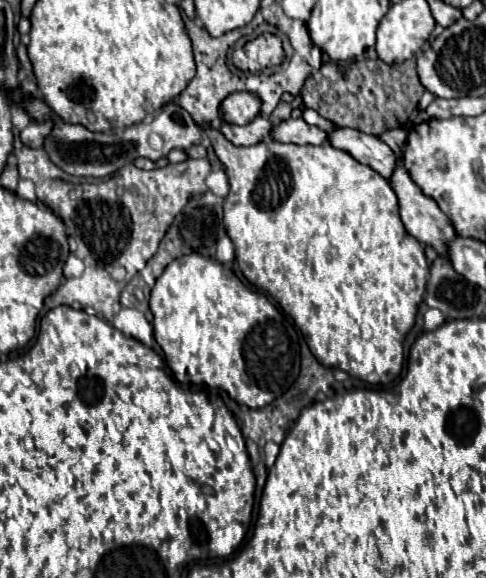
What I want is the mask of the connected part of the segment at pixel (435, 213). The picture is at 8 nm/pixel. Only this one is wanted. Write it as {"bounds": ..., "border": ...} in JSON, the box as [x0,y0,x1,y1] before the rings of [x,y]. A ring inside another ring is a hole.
{"bounds":[390,157,456,255],"border":[[[396,157],[396,165],[394,165],[392,177],[390,177],[390,185],[392,185],[392,189],[394,189],[396,197],[398,197],[400,217],[402,217],[402,223],[404,223],[406,231],[412,237],[416,237],[418,241],[432,245],[440,255],[446,255],[446,241],[450,241],[450,239],[456,237],[454,227],[448,221],[448,217],[438,209],[438,203],[434,203],[434,199],[430,199],[428,195],[424,195],[422,189],[414,183],[414,179],[410,179],[410,173],[406,171],[404,161],[398,159],[398,157]]]}

